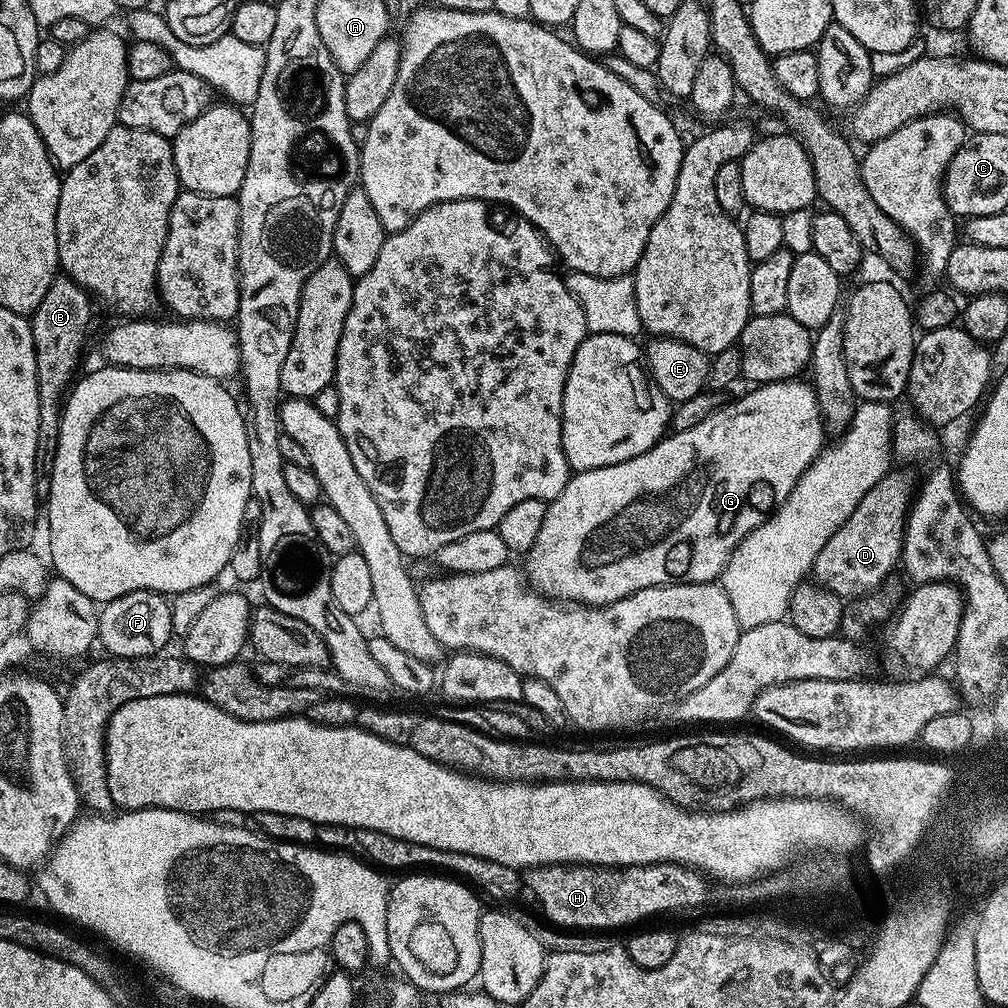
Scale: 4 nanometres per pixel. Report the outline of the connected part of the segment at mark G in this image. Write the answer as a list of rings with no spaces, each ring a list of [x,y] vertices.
[[[799,379],[779,380],[773,384],[762,384],[753,387],[753,392],[740,396],[737,400],[725,403],[706,418],[706,422],[698,422],[690,430],[673,431],[659,440],[653,448],[646,450],[646,454],[638,454],[626,462],[618,462],[614,466],[602,466],[594,470],[577,472],[569,479],[568,484],[554,498],[546,510],[546,519],[542,522],[542,531],[532,549],[526,554],[528,568],[526,575],[529,584],[553,602],[571,602],[573,604],[587,604],[589,606],[603,606],[613,604],[630,594],[643,588],[661,588],[664,584],[710,584],[723,573],[728,560],[734,550],[762,522],[766,522],[776,509],[790,498],[790,492],[802,478],[802,474],[816,460],[816,457],[826,447],[826,429],[824,418],[820,414],[820,401],[816,399],[816,390],[811,383],[800,384]]]

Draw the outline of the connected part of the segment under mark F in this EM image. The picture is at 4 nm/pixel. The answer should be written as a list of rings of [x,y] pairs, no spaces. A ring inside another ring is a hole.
[[[131,592],[117,600],[109,600],[99,609],[99,647],[104,647],[109,657],[138,658],[163,653],[168,640],[173,639],[170,626],[171,603],[158,592]]]

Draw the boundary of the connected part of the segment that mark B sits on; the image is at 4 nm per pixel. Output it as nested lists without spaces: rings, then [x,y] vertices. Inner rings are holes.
[[[57,275],[46,290],[46,298],[38,302],[38,310],[30,317],[34,354],[36,355],[36,377],[38,378],[38,450],[37,461],[48,462],[56,455],[60,437],[62,401],[77,375],[80,355],[84,352],[84,339],[88,336],[88,323],[92,320],[92,304],[89,293],[69,276]]]

